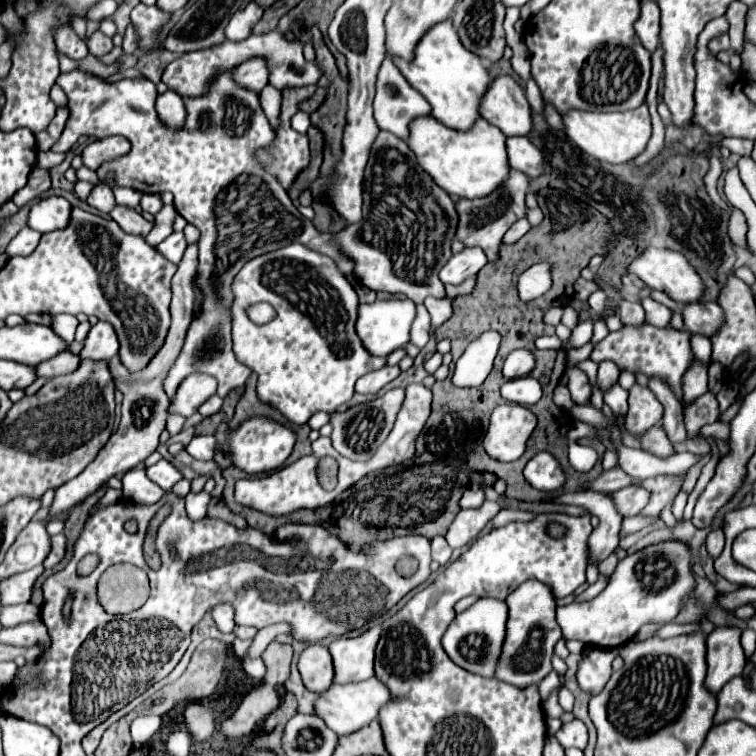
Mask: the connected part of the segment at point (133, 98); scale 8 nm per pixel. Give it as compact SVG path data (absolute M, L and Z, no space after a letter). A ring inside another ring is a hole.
M74 69L70 73L62 73L56 81L64 93L68 95L68 121L66 127L60 135L60 139L52 145L50 151L58 151L58 153L66 153L72 149L77 140L86 135L86 137L96 137L96 139L106 139L112 135L120 135L124 139L130 141L130 151L122 157L116 157L112 161L102 163L100 167L100 179L106 177L108 171L116 173L116 181L124 187L132 187L140 193L164 193L170 191L174 195L174 207L176 211L192 225L198 227L200 231L200 239L198 239L198 247L200 247L200 267L198 267L198 279L196 285L202 293L202 305L198 311L198 317L192 321L188 333L186 333L186 341L182 347L182 353L178 355L178 359L174 361L174 365L170 367L166 379L164 379L164 391L168 395L168 399L174 399L174 391L178 391L182 379L186 379L186 375L190 373L208 373L212 377L216 377L218 381L218 395L224 399L232 389L238 389L246 383L246 379L250 377L250 369L246 365L242 365L232 351L232 323L230 323L230 303L234 301L234 293L232 293L232 281L234 275L238 275L238 271L254 257L264 255L268 251L280 249L284 245L290 243L302 243L306 247L310 247L312 251L324 253L328 257L332 257L338 265L338 269L346 275L352 273L354 263L344 257L338 247L334 243L330 243L332 235L330 233L318 233L312 225L312 221L308 221L306 217L300 215L300 211L292 205L290 197L286 195L286 191L282 189L282 185L270 175L266 173L260 165L256 165L254 161L254 151L268 145L274 139L274 131L260 107L258 101L258 93L254 91L246 91L242 87L238 87L232 81L232 73L224 73L220 75L214 85L210 87L210 91L204 97L196 97L196 99L184 99L186 101L186 127L182 131L170 131L166 129L156 111L154 111L154 97L144 97L144 95L154 95L154 83L148 81L146 77L138 77L138 79L122 79L118 83L112 83L114 87L114 97L116 101L106 101L106 93L102 93L100 99L94 97L94 75ZM242 183L242 199L238 199L240 195L236 191L238 185ZM266 235L266 243L256 243L256 237ZM220 239L226 241L226 249L220 249L224 245L216 245Z

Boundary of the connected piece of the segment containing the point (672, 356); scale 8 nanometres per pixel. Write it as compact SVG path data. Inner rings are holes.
M642 325L642 327L622 327L616 333L610 333L604 341L600 341L594 351L592 351L592 361L614 361L618 367L628 369L632 373L642 371L644 375L658 375L670 383L670 387L676 391L678 397L682 397L682 375L690 367L692 361L692 349L690 349L690 333L688 331L674 331L672 327L658 329L652 325Z

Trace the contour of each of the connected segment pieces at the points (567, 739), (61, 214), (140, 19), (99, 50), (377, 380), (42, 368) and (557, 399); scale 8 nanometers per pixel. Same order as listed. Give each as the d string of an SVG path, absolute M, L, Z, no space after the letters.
M574 719L570 723L564 723L554 733L554 737L558 739L558 743L562 747L576 747L576 749L584 751L588 745L588 727L580 719Z
M44 197L30 207L28 213L28 227L38 233L50 233L62 229L70 221L72 205L64 197Z
M136 5L132 9L132 23L136 25L136 31L140 33L140 47L148 49L154 43L154 37L158 29L170 19L168 13L160 11L158 7L148 7L148 5Z
M96 31L96 33L88 39L88 49L90 49L90 53L92 53L94 57L104 57L106 53L112 51L112 47L114 47L112 39L106 37L106 35L102 35L100 31Z
M386 365L386 367L382 367L382 369L372 371L372 373L368 373L366 377L358 379L356 391L358 391L358 393L378 393L382 387L386 387L386 385L388 385L390 381L394 381L398 375L400 375L400 367L398 367L398 365L394 365L394 367Z
M70 351L56 355L54 359L46 359L46 363L38 363L38 367L34 367L38 377L56 377L56 375L64 375L70 373L78 367L80 357L72 355Z
M558 385L556 389L554 389L554 403L560 407L560 409L570 409L572 405L574 405L574 401L572 401L572 397L570 397L570 391L568 391L568 387L566 385Z

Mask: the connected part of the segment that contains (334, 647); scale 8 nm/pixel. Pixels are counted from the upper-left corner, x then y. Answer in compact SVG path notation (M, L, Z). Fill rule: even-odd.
M370 627L358 637L338 637L330 641L328 649L334 665L334 681L366 681L374 675L374 647L380 627Z

